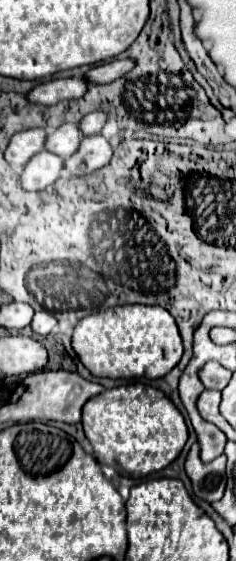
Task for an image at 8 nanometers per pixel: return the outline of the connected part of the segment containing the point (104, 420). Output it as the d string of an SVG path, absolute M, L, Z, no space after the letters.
M141 382L117 386L89 398L83 408L83 430L99 464L137 476L169 466L187 442L187 426L175 404L161 390Z

